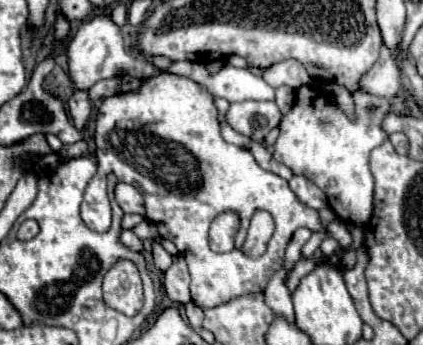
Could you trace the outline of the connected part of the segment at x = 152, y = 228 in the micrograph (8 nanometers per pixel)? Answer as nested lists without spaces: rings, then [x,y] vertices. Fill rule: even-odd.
[[[144,219],[140,225],[134,227],[134,233],[136,233],[140,239],[156,239],[156,237],[158,237],[156,225],[152,225],[152,223],[146,221],[146,219]]]

